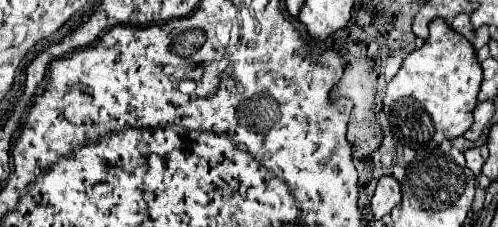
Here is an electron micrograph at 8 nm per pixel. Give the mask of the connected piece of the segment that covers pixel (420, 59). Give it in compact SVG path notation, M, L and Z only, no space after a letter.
M444 19L430 23L430 37L420 49L414 49L404 61L396 77L388 83L384 97L384 115L402 145L414 151L438 147L444 139L456 139L472 125L472 111L482 83L482 67L474 47L462 39Z

